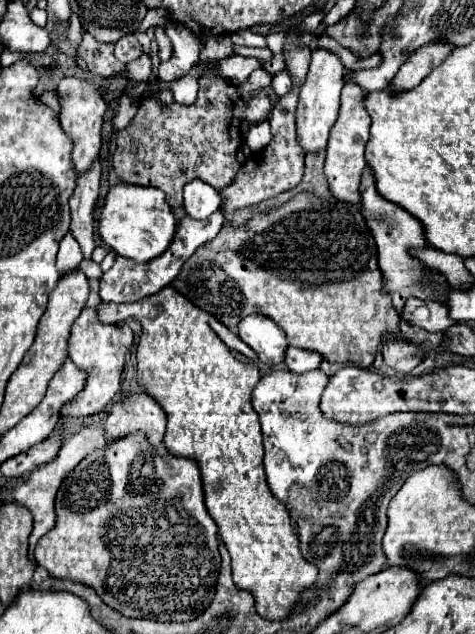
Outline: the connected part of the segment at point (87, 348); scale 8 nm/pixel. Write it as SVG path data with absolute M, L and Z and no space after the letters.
M84 307L80 317L76 319L68 343L68 357L78 365L84 367L88 373L84 391L72 399L72 403L62 407L62 417L86 417L104 411L104 407L112 401L112 397L120 389L120 373L124 365L124 355L132 345L132 329L128 325L104 325L98 321L98 313L94 307Z

